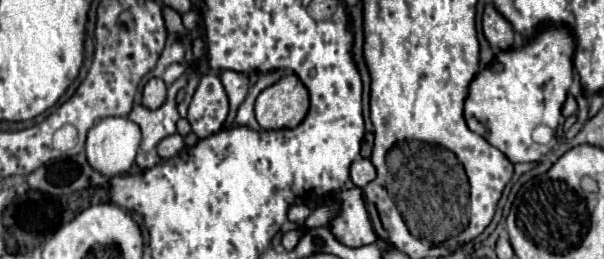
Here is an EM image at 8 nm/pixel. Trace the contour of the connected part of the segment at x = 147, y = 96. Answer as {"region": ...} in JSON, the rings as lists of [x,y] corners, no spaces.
{"region":[[[154,77],[144,85],[142,91],[142,105],[146,109],[158,109],[166,101],[166,85],[162,79]]]}

